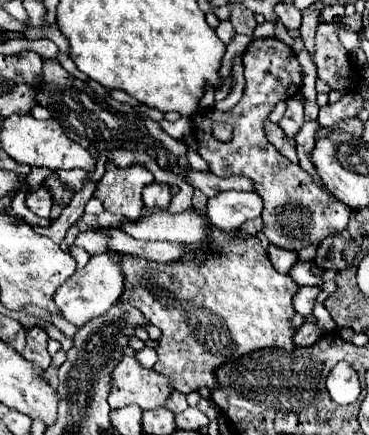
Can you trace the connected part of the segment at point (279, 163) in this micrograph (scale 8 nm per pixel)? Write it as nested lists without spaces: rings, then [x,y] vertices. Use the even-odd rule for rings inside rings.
[[[275,37],[251,41],[243,53],[245,67],[245,89],[241,101],[231,111],[219,109],[199,109],[191,115],[193,135],[199,143],[199,155],[207,161],[209,171],[217,177],[243,175],[253,181],[255,193],[263,199],[263,233],[271,245],[301,251],[307,245],[319,247],[325,237],[337,235],[347,227],[351,209],[337,197],[329,195],[313,177],[301,169],[301,165],[285,159],[267,139],[263,131],[263,121],[269,117],[271,109],[289,97],[293,97],[301,87],[301,65],[291,47],[277,41]],[[225,121],[233,127],[233,139],[221,143],[211,137],[211,123]]]

